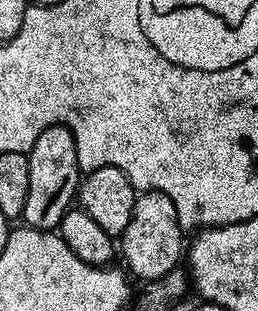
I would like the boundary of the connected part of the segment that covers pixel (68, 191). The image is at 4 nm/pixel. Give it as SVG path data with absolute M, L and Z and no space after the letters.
M54 124L45 130L33 142L27 153L29 162L29 198L25 202L22 223L28 228L44 230L58 229L61 218L72 207L79 191L81 169L77 158L75 139L64 124Z

